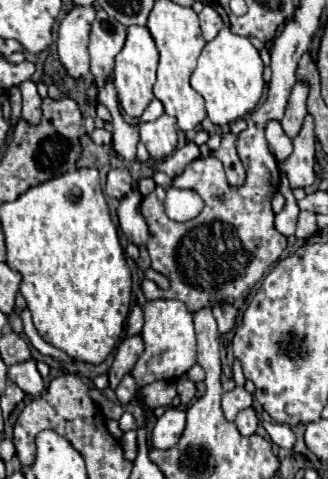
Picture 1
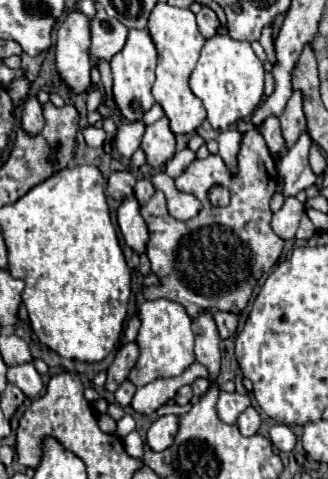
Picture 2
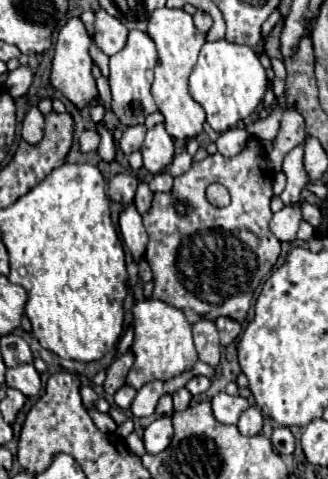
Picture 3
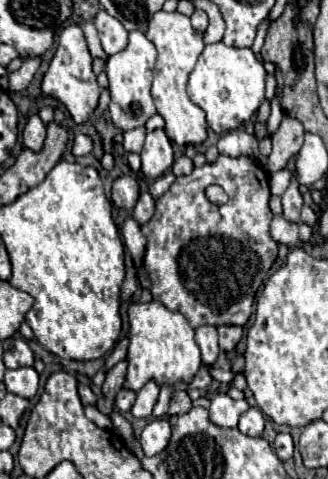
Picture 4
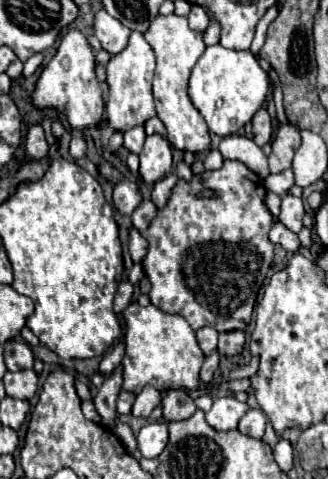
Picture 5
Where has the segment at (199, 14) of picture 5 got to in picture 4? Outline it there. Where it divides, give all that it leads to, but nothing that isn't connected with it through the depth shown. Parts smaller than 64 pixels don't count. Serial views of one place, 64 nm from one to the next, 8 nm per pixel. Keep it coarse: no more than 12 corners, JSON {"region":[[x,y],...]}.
{"region":[[194,10],[190,20],[192,28],[204,32],[208,16],[204,10]]}

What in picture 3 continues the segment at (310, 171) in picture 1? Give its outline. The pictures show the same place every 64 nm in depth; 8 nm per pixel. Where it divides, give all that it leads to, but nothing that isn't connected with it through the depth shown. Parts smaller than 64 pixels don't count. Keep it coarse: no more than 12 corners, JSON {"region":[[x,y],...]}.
{"region":[[302,146],[284,158],[286,190],[282,202],[300,204],[300,194],[310,182]]}

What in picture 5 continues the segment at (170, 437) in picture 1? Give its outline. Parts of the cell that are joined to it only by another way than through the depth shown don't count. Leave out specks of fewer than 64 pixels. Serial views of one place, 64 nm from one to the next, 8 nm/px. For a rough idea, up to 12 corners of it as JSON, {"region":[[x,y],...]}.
{"region":[[166,422],[146,424],[138,436],[144,458],[156,458],[168,442]]}

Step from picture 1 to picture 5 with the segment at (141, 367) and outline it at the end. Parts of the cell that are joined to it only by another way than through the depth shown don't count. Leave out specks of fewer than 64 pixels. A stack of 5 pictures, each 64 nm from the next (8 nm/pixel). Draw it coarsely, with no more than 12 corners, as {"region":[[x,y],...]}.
{"region":[[156,306],[124,312],[122,390],[208,388],[190,324]]}

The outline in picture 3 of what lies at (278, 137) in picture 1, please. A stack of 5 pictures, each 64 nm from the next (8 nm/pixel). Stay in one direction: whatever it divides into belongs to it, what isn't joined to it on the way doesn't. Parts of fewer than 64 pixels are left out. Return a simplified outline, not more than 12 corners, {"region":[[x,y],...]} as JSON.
{"region":[[282,108],[246,127],[254,138],[274,140]]}

